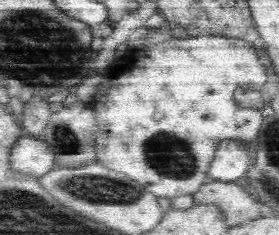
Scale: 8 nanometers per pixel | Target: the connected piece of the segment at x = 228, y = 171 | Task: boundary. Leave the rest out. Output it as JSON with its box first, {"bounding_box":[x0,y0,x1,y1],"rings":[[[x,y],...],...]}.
{"bounding_box":[207,140,251,182],"rings":[[[223,140],[218,143],[214,157],[209,160],[207,178],[210,180],[233,182],[245,177],[250,169],[251,155],[243,148],[243,142]]]}

